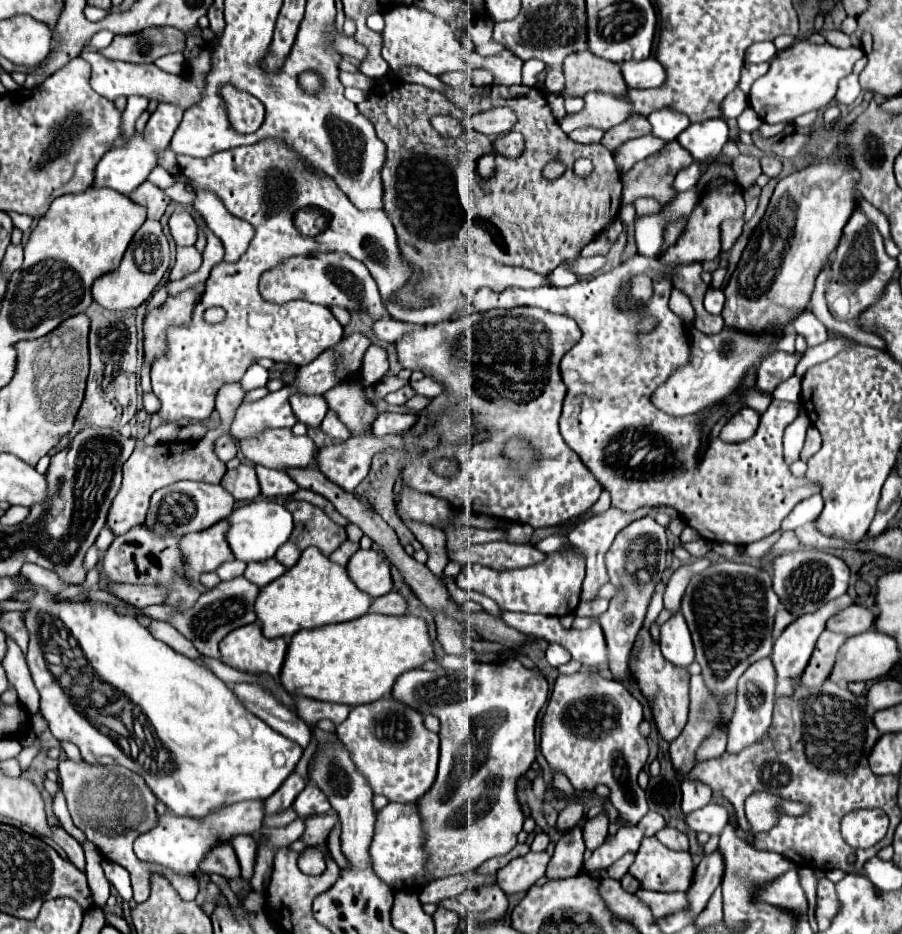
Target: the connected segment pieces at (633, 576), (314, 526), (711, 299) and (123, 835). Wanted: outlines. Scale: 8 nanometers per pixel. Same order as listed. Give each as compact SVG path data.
M651 515L633 521L623 531L617 533L611 549L605 555L605 565L609 573L609 583L615 585L619 591L609 601L609 609L599 615L599 623L605 633L605 641L609 647L609 669L613 671L615 679L623 679L627 669L629 651L637 637L637 631L643 625L649 599L655 591L655 585L661 581L661 575L667 567L667 535L665 527L655 523Z
M287 497L283 505L293 515L293 533L289 541L279 547L275 559L287 569L297 563L307 547L313 545L329 557L347 539L345 529L333 523L319 507L293 497Z
M709 287L705 293L705 299L703 299L703 305L711 315L719 315L719 309L723 309L723 301L725 301L723 289Z
M65 759L65 761L59 761L59 781L63 785L73 823L85 833L85 837L91 843L97 845L97 849L105 859L119 863L131 873L133 899L137 903L143 903L149 897L151 873L159 873L167 877L185 901L191 901L197 897L199 893L197 877L187 877L187 875L183 877L179 873L171 873L167 867L139 861L133 853L133 841L139 835L151 831L159 823L155 813L157 797L151 793L151 789L147 787L141 775L121 765L91 765L85 761Z

